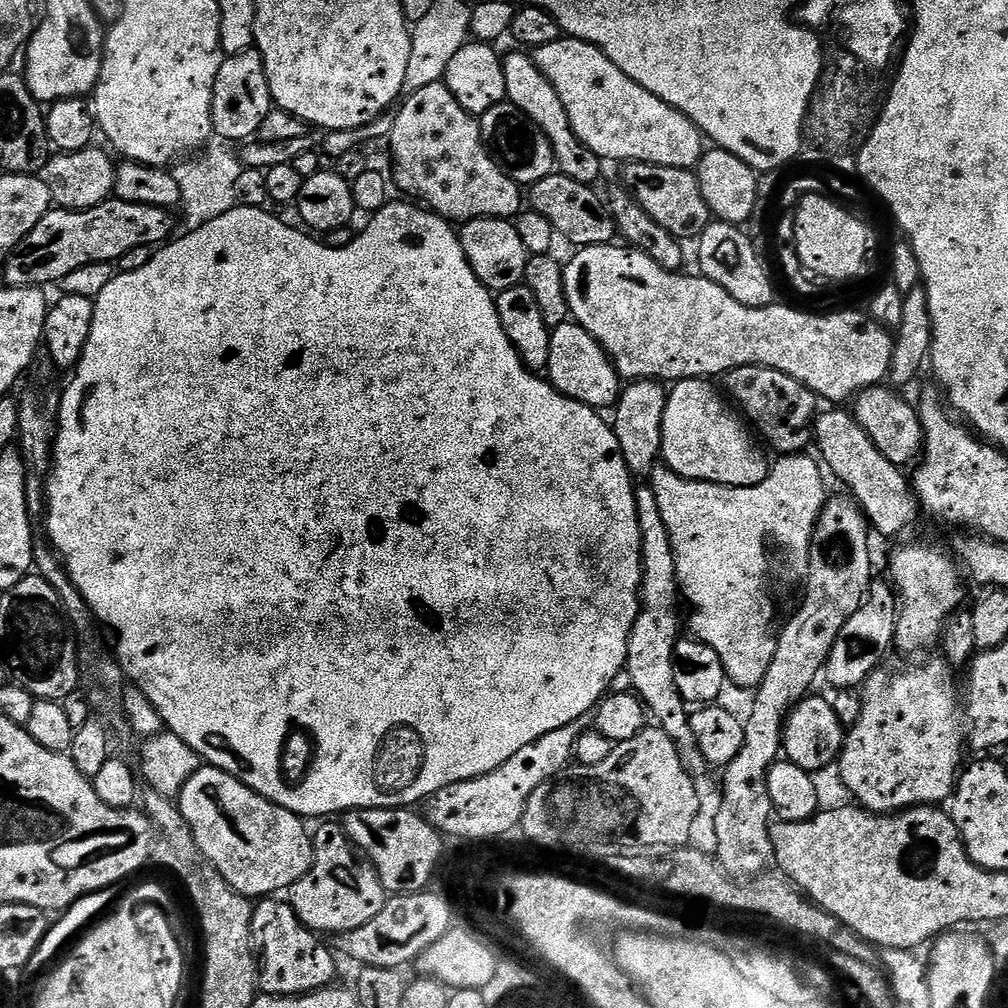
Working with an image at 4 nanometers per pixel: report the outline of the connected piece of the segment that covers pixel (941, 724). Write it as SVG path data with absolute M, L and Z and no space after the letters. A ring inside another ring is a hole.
M939 659L917 668L900 668L896 673L877 670L862 685L864 701L860 704L860 717L853 728L847 729L838 769L845 786L856 795L855 803L869 812L895 814L917 806L940 806L953 795L962 768L960 708L952 693L954 669L947 659Z

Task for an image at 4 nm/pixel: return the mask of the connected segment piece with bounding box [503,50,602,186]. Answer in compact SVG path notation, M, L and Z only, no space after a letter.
M516 51L518 52L503 57L507 103L518 106L518 110L522 110L522 114L526 114L526 118L530 118L530 122L534 122L534 126L538 126L538 130L542 130L542 134L550 138L550 146L554 146L556 166L561 173L574 179L575 182L595 185L602 167L600 156L594 154L590 146L582 143L578 134L574 134L570 126L570 118L566 114L566 106L562 106L562 98L558 98L558 90L550 86L550 78L546 78L546 74L538 70L538 66L527 51Z

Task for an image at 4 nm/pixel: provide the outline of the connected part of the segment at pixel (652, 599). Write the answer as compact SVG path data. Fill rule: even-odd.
M640 482L634 486L634 490L641 544L641 607L628 643L626 674L630 676L633 691L644 702L651 717L653 714L656 718L655 723L678 746L680 757L689 771L698 772L704 770L706 765L696 747L696 732L690 723L688 705L674 685L673 655L682 634L682 616L680 620L678 606L682 589L677 582L673 546L651 485Z

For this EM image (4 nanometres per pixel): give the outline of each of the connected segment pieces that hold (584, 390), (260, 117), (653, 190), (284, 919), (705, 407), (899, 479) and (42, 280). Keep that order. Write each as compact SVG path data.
M569 322L552 329L550 338L550 362L546 379L563 396L582 402L597 410L615 409L622 391L622 377L612 364L604 347L583 326Z
M245 50L225 55L218 70L218 78L214 78L213 133L233 142L251 141L259 133L262 122L266 122L266 114L270 114L273 107L270 86L266 78L266 66L260 53Z
M625 163L623 187L632 195L658 226L675 236L681 242L695 241L706 230L713 219L711 210L706 206L706 198L702 198L700 183L695 171L687 168L667 168L657 164Z
M261 899L252 913L252 930L256 978L263 995L306 996L309 992L317 992L320 988L337 983L333 949L320 948L321 937L301 922L298 914L294 914L291 904L283 899Z
M701 378L699 380L677 380L671 385L666 402L666 414L662 418L660 454L663 463L667 467L673 468L679 476L686 477L687 480L725 484L728 488L758 486L768 477L770 467L770 460L764 457L765 449L758 443L757 437L746 427L745 421L729 407L725 397L723 395L720 397L708 384L711 383L707 379Z
M851 411L823 412L814 420L814 448L816 444L823 467L829 473L832 471L852 491L849 492L851 499L860 505L875 535L900 536L907 528L914 527L918 501L916 493L912 491L909 477L904 477L900 473L903 471L897 465L882 458L874 442L870 442L870 434L862 430Z
M115 198L85 212L53 207L8 255L8 261L2 266L3 283L10 288L56 286L66 274L78 270L78 266L94 262L112 264L118 262L126 250L163 245L173 235L172 216L173 213L166 208L131 204Z

